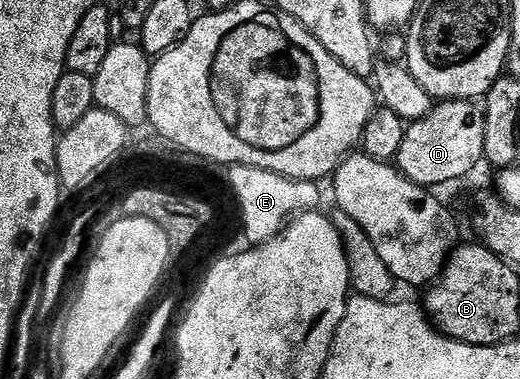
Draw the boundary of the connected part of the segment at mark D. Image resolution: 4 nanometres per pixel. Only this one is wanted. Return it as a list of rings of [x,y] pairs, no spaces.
[[[441,101],[424,118],[411,123],[402,136],[402,148],[394,159],[401,174],[419,186],[432,187],[446,180],[467,179],[484,156],[484,120],[471,101]]]

